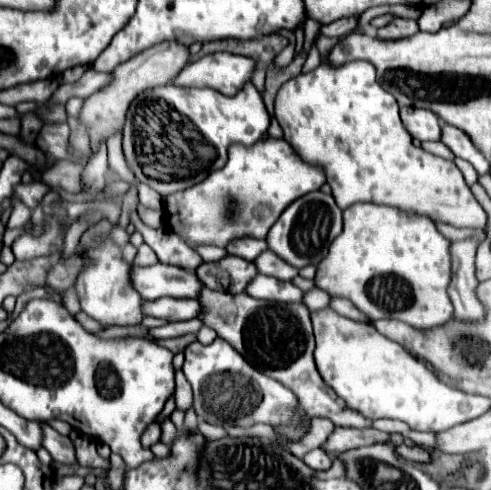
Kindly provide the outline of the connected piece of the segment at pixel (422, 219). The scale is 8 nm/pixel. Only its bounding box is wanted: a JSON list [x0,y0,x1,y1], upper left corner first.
[314,204,454,330]

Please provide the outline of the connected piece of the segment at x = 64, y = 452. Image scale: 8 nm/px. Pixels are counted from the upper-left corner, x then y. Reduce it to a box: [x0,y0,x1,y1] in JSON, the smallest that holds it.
[42,424,76,464]

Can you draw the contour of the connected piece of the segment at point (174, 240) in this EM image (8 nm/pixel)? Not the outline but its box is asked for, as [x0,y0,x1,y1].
[132,214,204,270]

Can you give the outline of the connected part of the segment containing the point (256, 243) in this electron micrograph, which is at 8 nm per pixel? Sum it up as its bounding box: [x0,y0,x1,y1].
[226,238,268,260]

